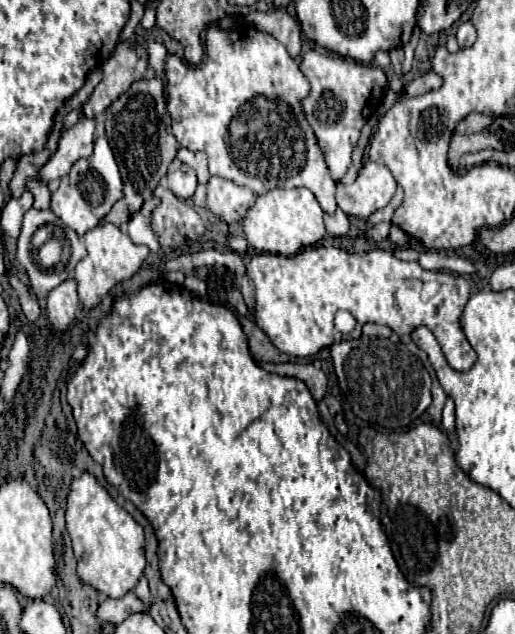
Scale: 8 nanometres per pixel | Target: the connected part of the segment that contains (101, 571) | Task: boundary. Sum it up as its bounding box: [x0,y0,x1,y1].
[66,473,146,599]

